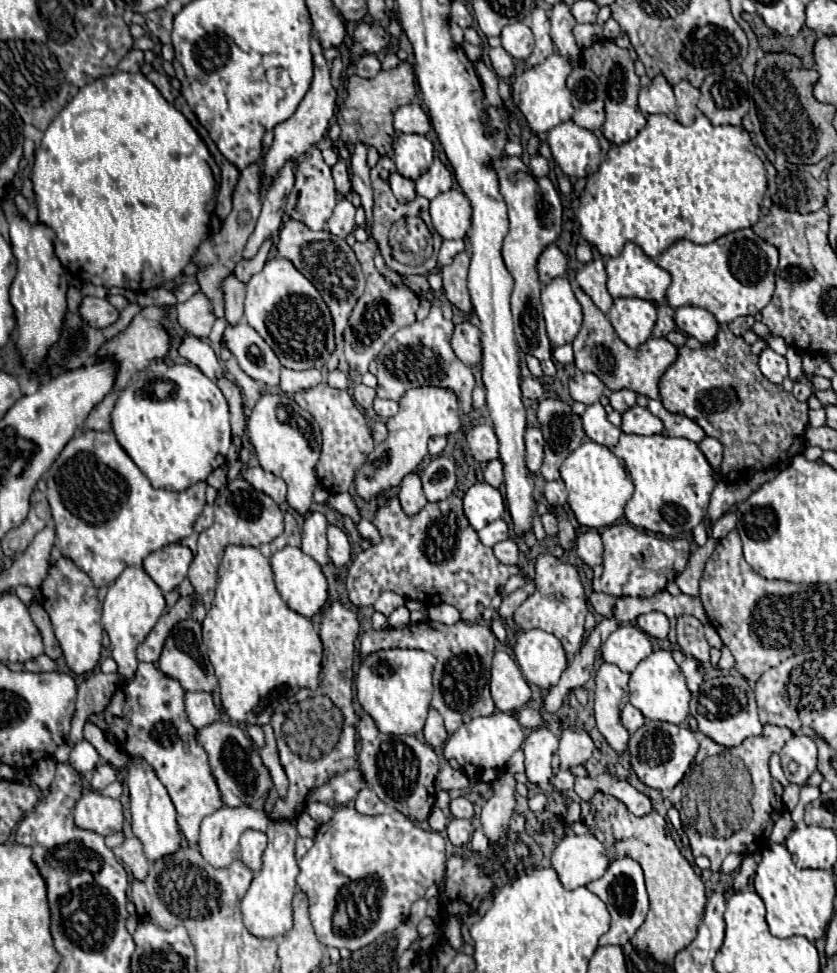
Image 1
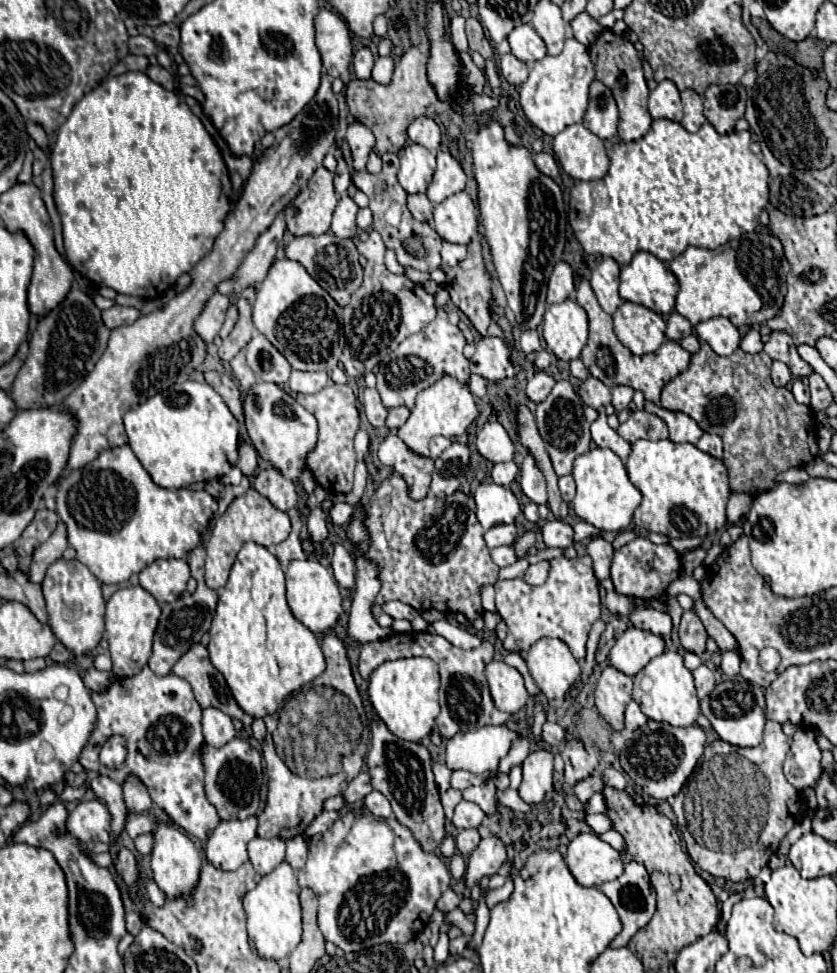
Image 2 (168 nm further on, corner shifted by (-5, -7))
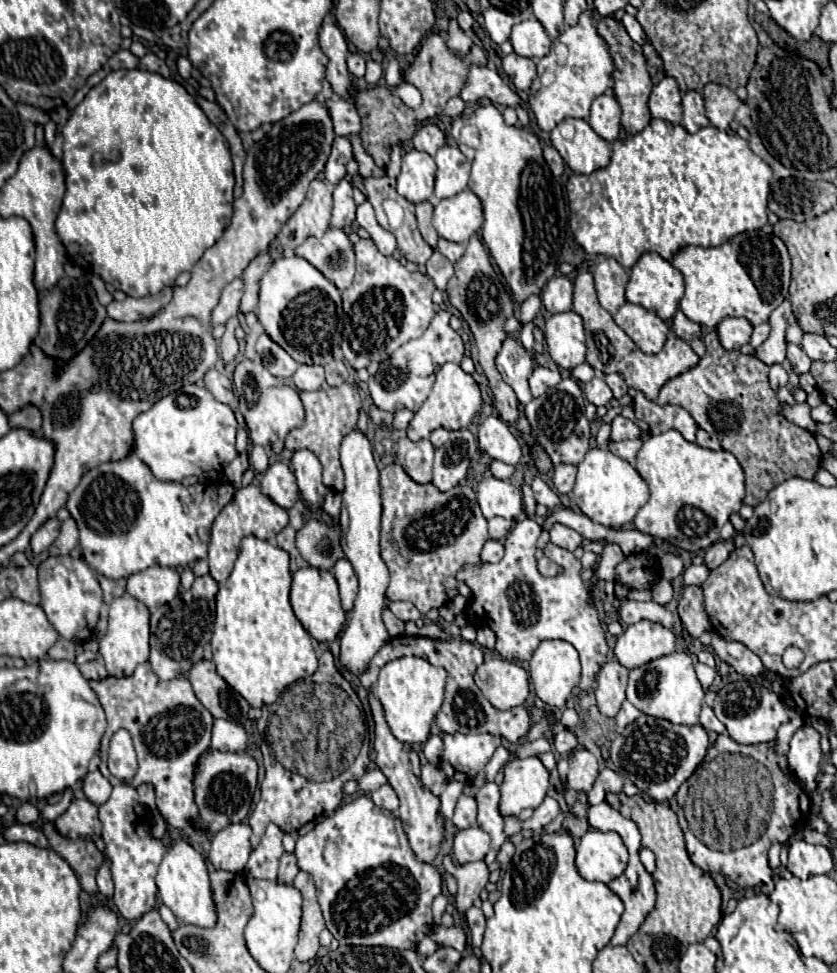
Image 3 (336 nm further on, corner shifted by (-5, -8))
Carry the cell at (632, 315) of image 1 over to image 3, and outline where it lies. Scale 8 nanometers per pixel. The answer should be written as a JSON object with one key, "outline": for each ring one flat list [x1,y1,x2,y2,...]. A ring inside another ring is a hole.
{"outline":[[625,303,623,307,619,307,613,319,643,353,651,355,663,349,669,327,655,313,633,303]]}

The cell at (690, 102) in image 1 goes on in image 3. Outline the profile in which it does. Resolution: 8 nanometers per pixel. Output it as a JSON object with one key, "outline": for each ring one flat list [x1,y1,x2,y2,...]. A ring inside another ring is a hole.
{"outline":[[687,91,683,95,683,127,689,133,697,133,701,127,707,127,709,119,705,115,703,97,697,91]]}

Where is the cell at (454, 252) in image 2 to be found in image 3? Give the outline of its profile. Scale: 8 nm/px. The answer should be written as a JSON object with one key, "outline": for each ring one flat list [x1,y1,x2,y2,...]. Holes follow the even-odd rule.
{"outline":[[439,239,437,247,439,247,439,251,441,251,451,263,455,263,455,261,465,253,465,245,461,245,461,243,451,243,451,241,447,241,447,239]]}

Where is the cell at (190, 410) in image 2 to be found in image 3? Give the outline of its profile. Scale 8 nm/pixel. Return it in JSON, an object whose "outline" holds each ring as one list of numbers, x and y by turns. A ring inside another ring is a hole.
{"outline":[[195,387,195,393,183,389,159,399,149,411,135,417,133,433,135,455,161,481,181,481,211,469,222,472,237,456,235,415,227,405,215,401,205,387]]}

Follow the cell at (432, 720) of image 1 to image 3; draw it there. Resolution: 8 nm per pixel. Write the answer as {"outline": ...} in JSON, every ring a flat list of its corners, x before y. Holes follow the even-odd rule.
{"outline":[[431,735,423,747,423,755,427,757,429,763,439,763,441,759,441,751,443,751,443,743,439,735]]}

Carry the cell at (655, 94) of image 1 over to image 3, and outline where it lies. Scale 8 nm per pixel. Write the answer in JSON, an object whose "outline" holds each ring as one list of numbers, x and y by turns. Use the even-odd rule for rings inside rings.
{"outline":[[663,77,649,95,649,109,653,117,665,119,673,125,681,123,683,109,681,109,681,91,673,77]]}

